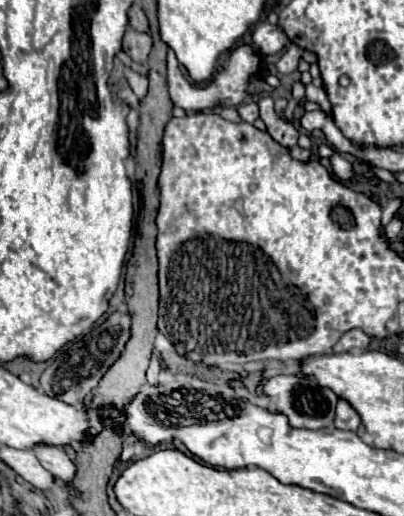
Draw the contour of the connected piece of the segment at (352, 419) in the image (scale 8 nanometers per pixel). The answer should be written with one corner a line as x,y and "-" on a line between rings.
339,399
339,405
337,405
337,417
335,417
335,427
337,429
349,429
349,431
357,431
357,427
361,425
361,419
357,415
357,411

